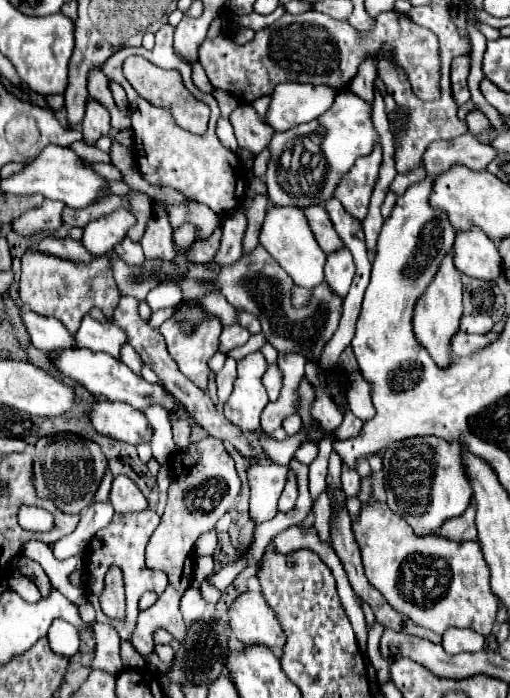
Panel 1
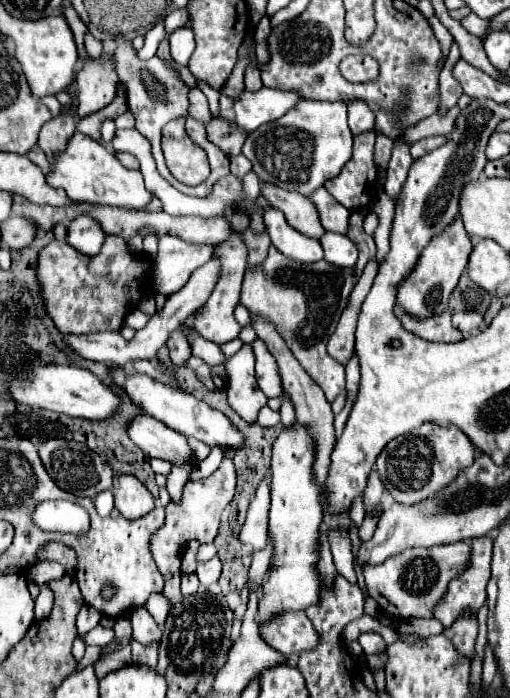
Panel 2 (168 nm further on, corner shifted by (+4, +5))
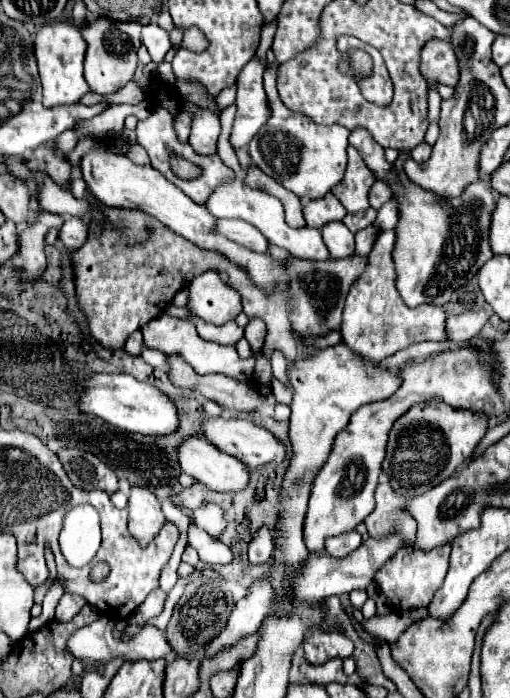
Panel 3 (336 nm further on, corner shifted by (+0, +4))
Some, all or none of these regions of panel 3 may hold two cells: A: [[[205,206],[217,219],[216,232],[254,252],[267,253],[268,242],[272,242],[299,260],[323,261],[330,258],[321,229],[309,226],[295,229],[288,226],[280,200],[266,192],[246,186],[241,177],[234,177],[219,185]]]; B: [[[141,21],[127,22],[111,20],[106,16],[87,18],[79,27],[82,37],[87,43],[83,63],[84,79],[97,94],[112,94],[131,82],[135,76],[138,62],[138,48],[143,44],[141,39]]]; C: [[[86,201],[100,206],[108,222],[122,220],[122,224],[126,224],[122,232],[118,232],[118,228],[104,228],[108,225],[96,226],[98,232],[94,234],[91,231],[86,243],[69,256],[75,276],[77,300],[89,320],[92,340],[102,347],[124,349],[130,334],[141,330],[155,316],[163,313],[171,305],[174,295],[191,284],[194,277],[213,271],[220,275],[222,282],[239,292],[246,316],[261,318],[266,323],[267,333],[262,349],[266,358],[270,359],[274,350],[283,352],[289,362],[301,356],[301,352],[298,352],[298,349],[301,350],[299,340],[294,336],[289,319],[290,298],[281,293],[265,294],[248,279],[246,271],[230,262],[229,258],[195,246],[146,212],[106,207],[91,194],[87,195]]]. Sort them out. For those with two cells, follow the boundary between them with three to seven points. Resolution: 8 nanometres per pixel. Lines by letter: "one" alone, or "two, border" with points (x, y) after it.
A: two, border (217, 219), (239, 218), (244, 220), (253, 225), (269, 241)
B: one
C: one

